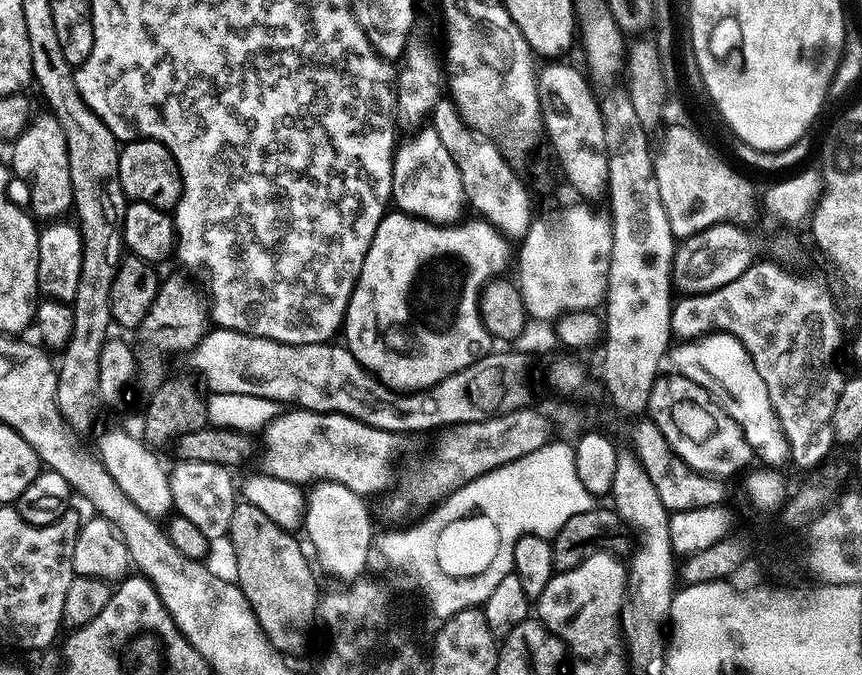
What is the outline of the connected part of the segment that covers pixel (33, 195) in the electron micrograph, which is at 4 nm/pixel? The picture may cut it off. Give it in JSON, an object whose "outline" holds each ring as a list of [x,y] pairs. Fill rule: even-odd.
{"outline":[[[43,115],[37,120],[35,117],[19,138],[11,141],[10,168],[15,175],[17,172],[22,179],[28,180],[27,207],[31,215],[37,221],[52,222],[63,217],[60,215],[72,208],[70,158],[66,150],[66,134],[62,134],[62,126],[52,115]]]}

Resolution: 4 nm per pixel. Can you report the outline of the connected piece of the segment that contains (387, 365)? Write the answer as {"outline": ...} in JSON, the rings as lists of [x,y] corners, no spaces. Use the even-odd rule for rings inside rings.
{"outline":[[[392,210],[380,219],[378,230],[374,230],[374,238],[370,242],[366,262],[362,262],[360,277],[356,280],[348,309],[344,315],[342,340],[348,351],[354,354],[354,358],[358,358],[358,362],[367,372],[371,372],[377,380],[381,380],[386,387],[394,389],[395,392],[420,392],[423,388],[442,382],[442,378],[450,378],[450,374],[458,374],[458,370],[466,370],[466,366],[478,362],[483,356],[493,351],[492,335],[486,330],[480,317],[480,289],[497,274],[503,273],[500,271],[508,264],[509,241],[487,220],[471,219],[455,224],[432,224],[429,220],[419,220],[409,212]]]}

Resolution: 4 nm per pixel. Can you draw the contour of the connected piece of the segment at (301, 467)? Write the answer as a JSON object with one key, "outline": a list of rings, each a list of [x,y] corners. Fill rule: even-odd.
{"outline":[[[284,410],[265,424],[268,425],[264,428],[264,449],[258,466],[261,473],[301,486],[329,480],[365,498],[389,485],[393,433],[371,428],[353,416],[337,412]]]}

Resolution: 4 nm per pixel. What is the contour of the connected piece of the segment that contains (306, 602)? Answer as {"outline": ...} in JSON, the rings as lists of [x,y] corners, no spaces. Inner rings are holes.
{"outline":[[[245,502],[237,503],[226,537],[236,555],[234,582],[242,594],[246,594],[246,602],[250,602],[266,638],[285,654],[300,652],[307,646],[322,599],[313,561],[309,553],[308,556],[304,553],[305,545],[300,545],[294,537],[291,531],[272,522],[258,507]]]}

